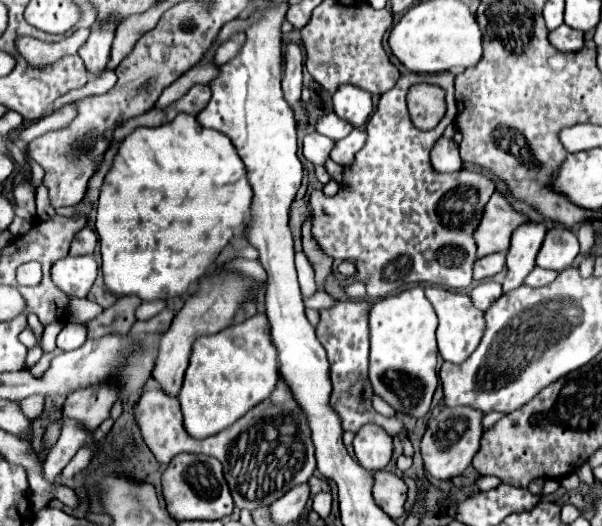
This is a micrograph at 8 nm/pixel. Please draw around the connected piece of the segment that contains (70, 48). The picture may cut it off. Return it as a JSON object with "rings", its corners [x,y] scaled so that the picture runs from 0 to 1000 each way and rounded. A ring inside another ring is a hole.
{"rings":[[[133,53],[126,57],[120,68],[83,84],[83,80],[70,80],[50,68],[33,68],[27,76],[27,99],[56,129],[66,129],[70,118],[96,118],[106,106],[126,103],[133,95],[133,87],[146,76],[146,53]]]}

